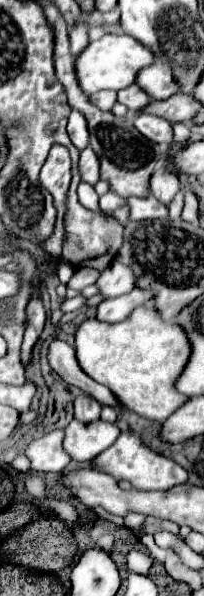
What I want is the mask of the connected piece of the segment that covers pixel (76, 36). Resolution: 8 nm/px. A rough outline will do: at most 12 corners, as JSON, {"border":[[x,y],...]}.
{"border":[[81,21],[71,27],[71,53],[81,53],[87,45],[87,29]]}

